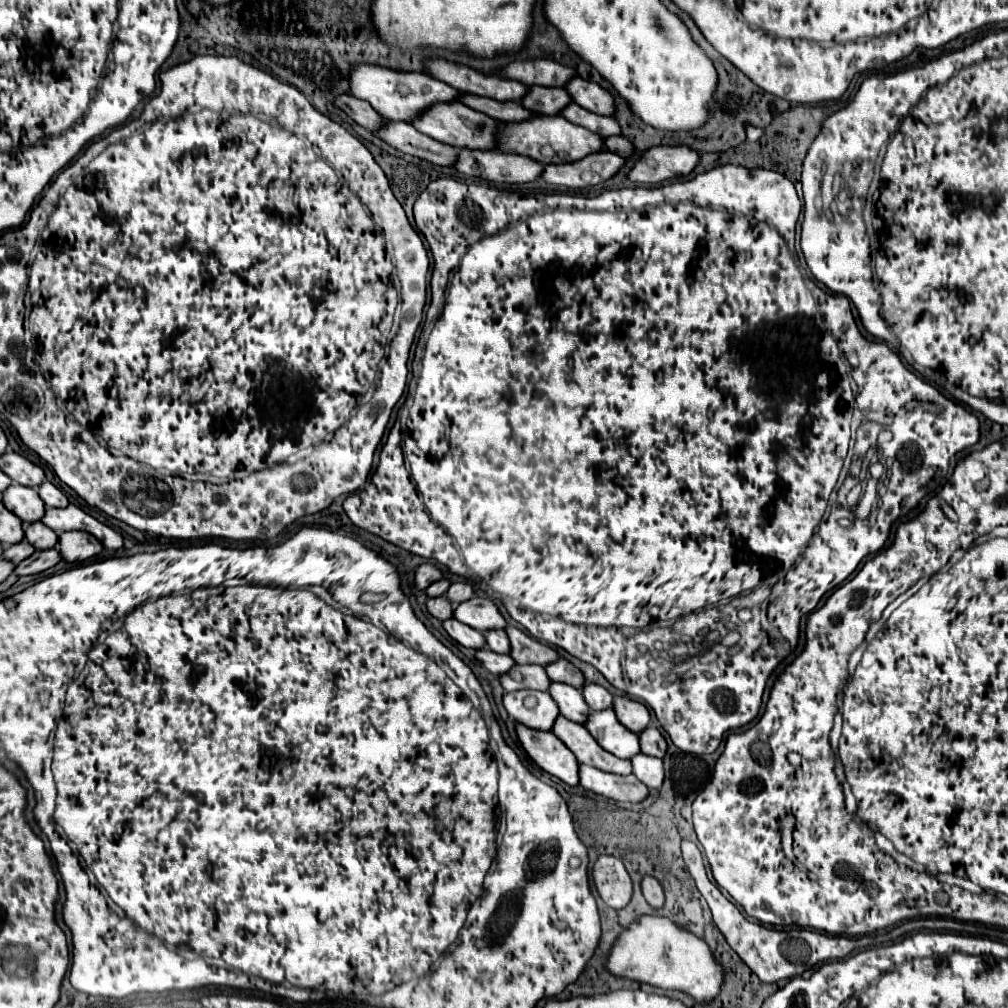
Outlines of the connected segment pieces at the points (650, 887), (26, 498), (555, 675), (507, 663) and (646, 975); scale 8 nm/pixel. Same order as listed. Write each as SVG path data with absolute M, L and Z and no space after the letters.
M644 877L642 893L644 893L644 897L652 909L660 909L664 905L664 891L662 891L662 885L658 883L658 879Z
M12 483L4 491L4 501L2 503L8 511L18 515L24 523L40 521L42 515L44 515L44 503L42 503L40 495L36 493L36 489L32 489L32 487Z
M558 659L556 663L550 663L546 667L546 673L552 681L556 683L566 683L566 685L572 685L576 689L582 689L586 685L586 679L582 675L580 669L576 669L570 661L566 659Z
M488 647L476 651L476 659L490 671L490 673L496 673L496 675L504 675L506 671L510 671L516 661L510 657L510 655L498 655L494 651L490 651Z
M640 917L634 921L610 951L606 969L616 977L632 977L662 989L690 993L696 1001L710 1001L720 993L722 967L712 957L708 945L690 931L674 925L666 917Z

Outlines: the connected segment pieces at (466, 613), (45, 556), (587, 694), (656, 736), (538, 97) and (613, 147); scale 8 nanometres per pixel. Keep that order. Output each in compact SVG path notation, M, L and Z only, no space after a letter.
M472 597L466 603L456 605L454 617L472 629L478 631L490 631L490 629L506 629L506 619L500 615L498 607L484 597Z
M46 549L46 551L34 551L34 555L30 555L28 559L24 559L20 565L16 565L14 573L16 575L34 575L34 573L42 573L50 567L54 567L60 561L60 553L56 549Z
M588 683L584 689L582 689L582 695L588 703L588 707L592 711L602 711L602 709L610 709L612 703L614 703L614 697L600 685L594 685L594 683Z
M648 727L648 729L644 729L644 731L640 733L640 747L642 747L642 753L664 759L668 745L666 745L664 735L662 735L658 729Z
M532 87L522 99L524 107L540 115L560 115L560 111L572 103L570 93L564 87Z
M618 135L618 137L606 137L606 149L612 151L612 153L616 153L616 155L620 155L620 157L624 157L624 159L630 157L630 155L634 155L632 141L626 139L626 137L622 137L622 135Z

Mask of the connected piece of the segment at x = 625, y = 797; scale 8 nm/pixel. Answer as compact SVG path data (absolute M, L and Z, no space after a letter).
M580 765L580 785L596 795L626 803L640 803L650 795L648 787L634 775L622 777L614 773L602 773L600 769L588 765Z

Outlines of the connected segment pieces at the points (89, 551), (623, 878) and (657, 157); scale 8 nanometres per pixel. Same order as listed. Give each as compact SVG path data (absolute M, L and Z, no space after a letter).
M66 531L58 539L58 551L70 563L82 563L102 551L102 543L86 531Z
M608 855L600 857L594 863L594 883L608 907L624 909L630 903L632 879L624 869L622 861Z
M652 147L642 155L642 159L630 171L630 181L634 183L662 183L674 177L684 177L694 171L700 161L700 153L692 147Z

